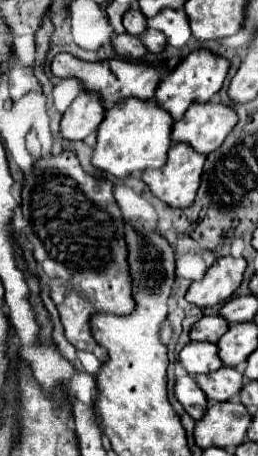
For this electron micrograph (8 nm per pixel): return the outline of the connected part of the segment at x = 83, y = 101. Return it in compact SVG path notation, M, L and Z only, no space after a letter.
M81 92L63 114L61 136L67 140L83 140L97 130L103 118L103 98L99 98L99 94Z

